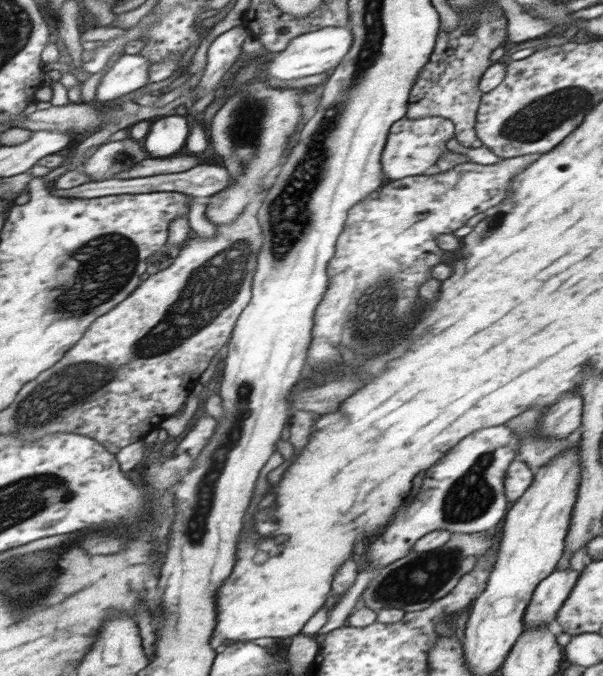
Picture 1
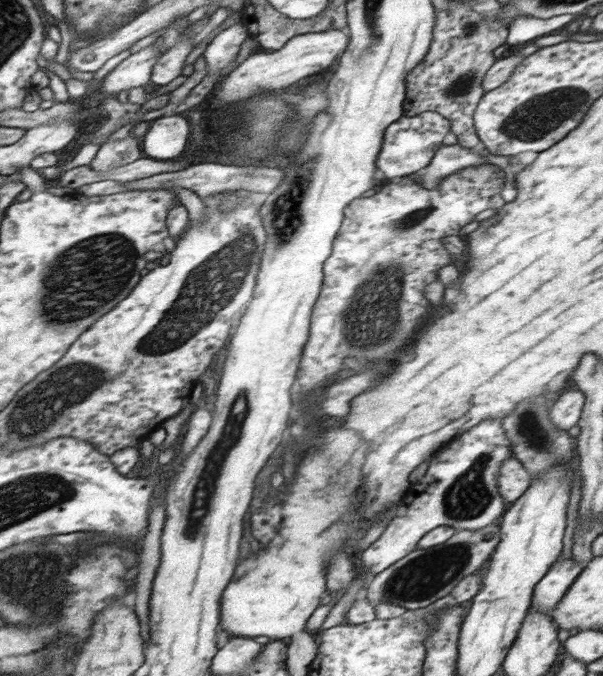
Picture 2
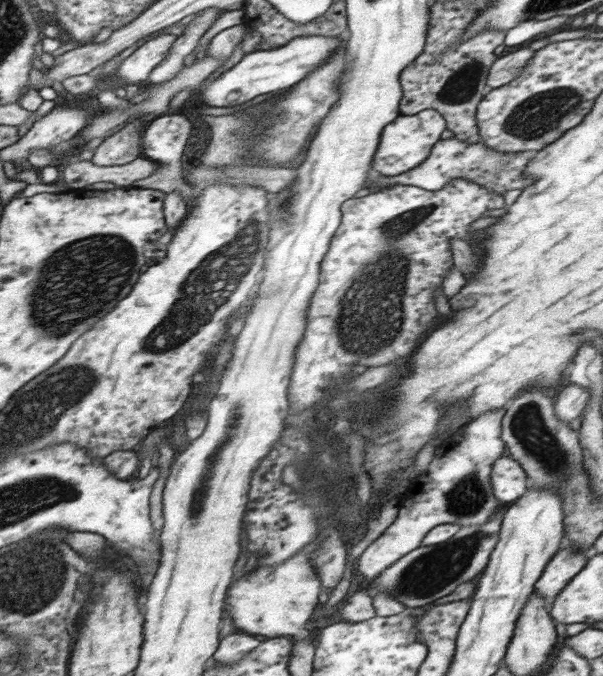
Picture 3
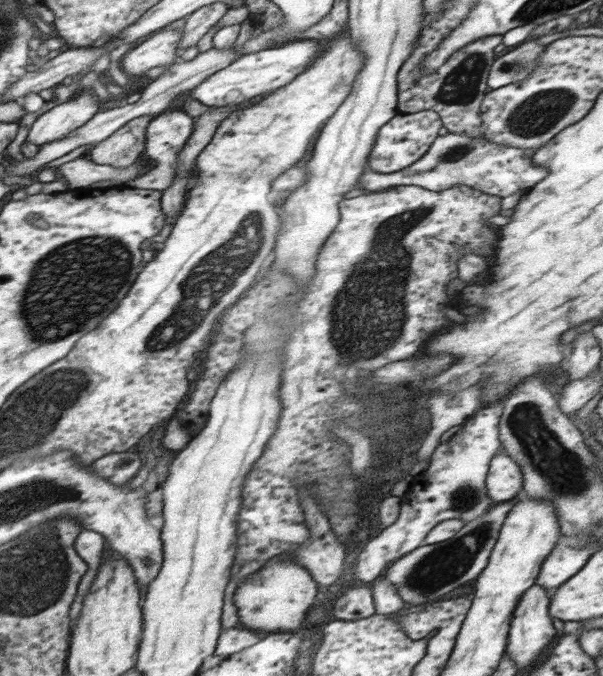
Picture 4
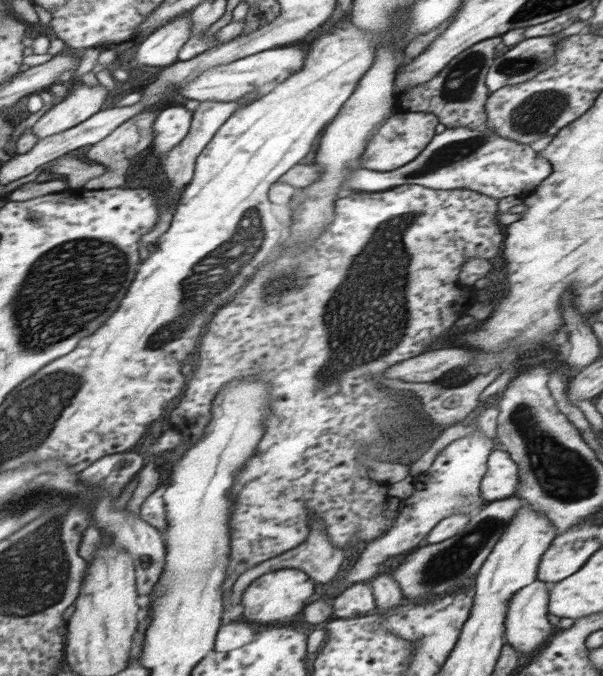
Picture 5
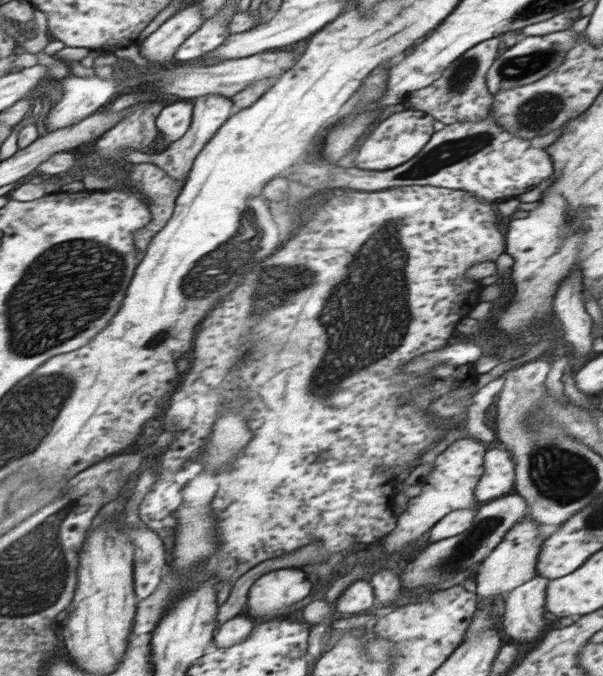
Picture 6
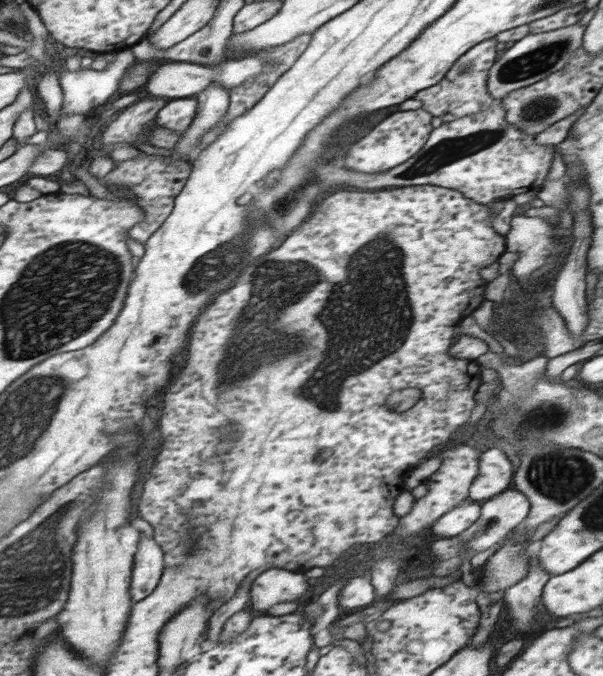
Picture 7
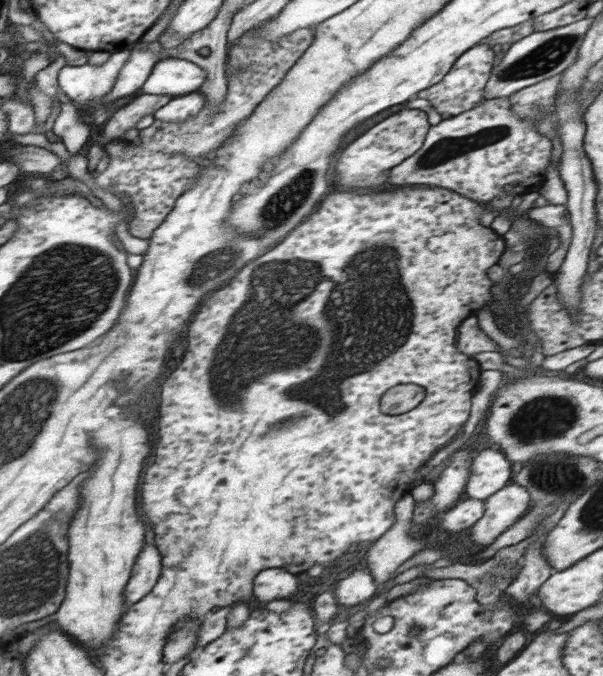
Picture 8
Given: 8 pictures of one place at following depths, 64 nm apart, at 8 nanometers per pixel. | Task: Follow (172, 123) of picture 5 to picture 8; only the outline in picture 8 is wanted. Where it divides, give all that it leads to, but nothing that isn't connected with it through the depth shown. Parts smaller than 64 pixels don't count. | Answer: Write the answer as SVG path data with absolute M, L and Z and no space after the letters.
M200 90L185 95L174 96L173 99L158 109L154 114L155 119L166 121L188 121L204 109L206 97Z

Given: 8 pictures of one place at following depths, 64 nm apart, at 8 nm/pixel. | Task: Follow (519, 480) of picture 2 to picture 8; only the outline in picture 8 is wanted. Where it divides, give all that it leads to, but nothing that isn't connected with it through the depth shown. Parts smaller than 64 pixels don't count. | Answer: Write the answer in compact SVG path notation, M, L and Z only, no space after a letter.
M492 446L474 455L470 465L470 477L466 483L466 492L470 498L485 501L496 491L511 482L512 463L505 454Z

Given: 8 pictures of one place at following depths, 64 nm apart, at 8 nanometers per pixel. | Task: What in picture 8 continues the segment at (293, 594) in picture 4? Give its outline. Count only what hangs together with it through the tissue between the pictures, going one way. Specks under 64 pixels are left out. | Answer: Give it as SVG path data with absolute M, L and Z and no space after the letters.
M284 568L264 570L254 578L254 596L260 602L288 598L298 592L298 578Z

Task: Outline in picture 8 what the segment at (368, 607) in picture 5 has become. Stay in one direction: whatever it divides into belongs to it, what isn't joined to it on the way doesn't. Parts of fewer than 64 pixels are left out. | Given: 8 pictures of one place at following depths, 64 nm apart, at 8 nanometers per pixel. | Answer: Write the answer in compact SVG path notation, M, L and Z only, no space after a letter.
M369 568L354 570L344 580L338 580L332 589L339 605L362 607L378 594L374 582Z

